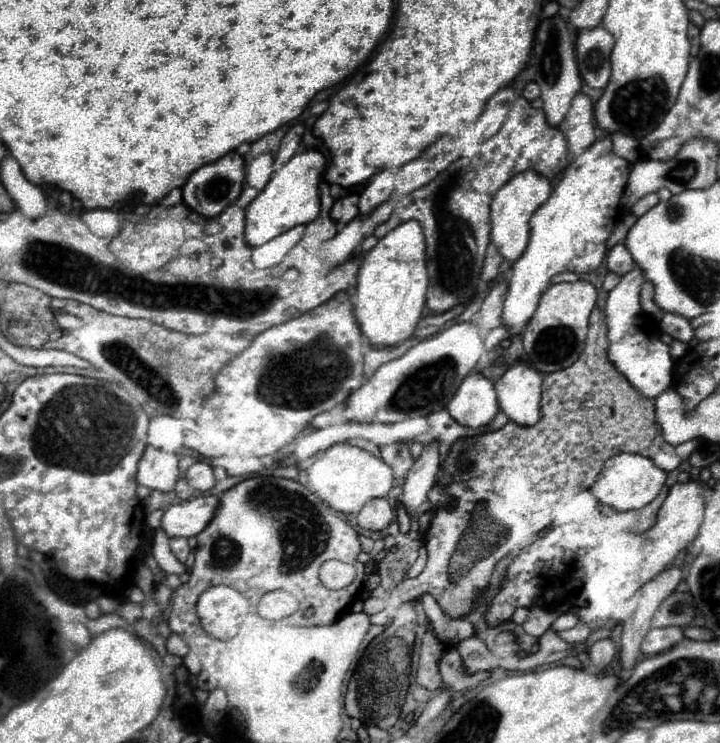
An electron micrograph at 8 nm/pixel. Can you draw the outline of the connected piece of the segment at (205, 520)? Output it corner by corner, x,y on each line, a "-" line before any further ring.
201,495
171,505
161,519
161,527
169,537
195,537
209,525
217,505
217,495

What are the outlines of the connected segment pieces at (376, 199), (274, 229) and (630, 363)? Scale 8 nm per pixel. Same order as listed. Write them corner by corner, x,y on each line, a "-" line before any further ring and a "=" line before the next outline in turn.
389,169
379,171
365,187
365,191
359,197
359,215
367,217
373,209
377,209
381,203
391,199
393,195
393,173
=
303,151
289,159
283,167
279,167
273,179
265,185
263,191
249,203
247,207
247,223
245,223
245,241
251,247
259,247
277,235
297,227
307,225
319,215
319,179
325,169
325,157
315,151
=
635,267
633,271
625,273
619,285
609,291
605,303
605,317
607,317
607,359
615,365
615,369
631,383
633,389
639,391
643,397
657,397
673,385
673,359
669,355
669,345
665,345
658,337
645,334
639,327
639,289
643,283
643,271

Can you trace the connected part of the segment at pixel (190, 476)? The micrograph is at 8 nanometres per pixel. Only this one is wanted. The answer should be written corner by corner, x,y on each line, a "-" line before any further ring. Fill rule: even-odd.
199,461
199,463
191,465
189,471
185,473
185,479
187,479
189,487
193,487
195,491
209,491
215,485
213,469
205,461

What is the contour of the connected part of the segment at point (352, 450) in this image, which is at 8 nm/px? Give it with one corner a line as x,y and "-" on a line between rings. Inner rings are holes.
345,442
336,443
329,449
318,451
312,457
300,460
296,465
301,470
307,470
307,475
303,475
303,478
309,479
309,489
315,491
331,509
339,513
359,513
359,509
367,501
385,497
391,491
393,483
401,483
402,488
408,472
407,467
403,469
397,467
394,473
380,454
378,457
373,457
371,453
359,449
358,446
-
401,473
403,477
399,479
397,475

